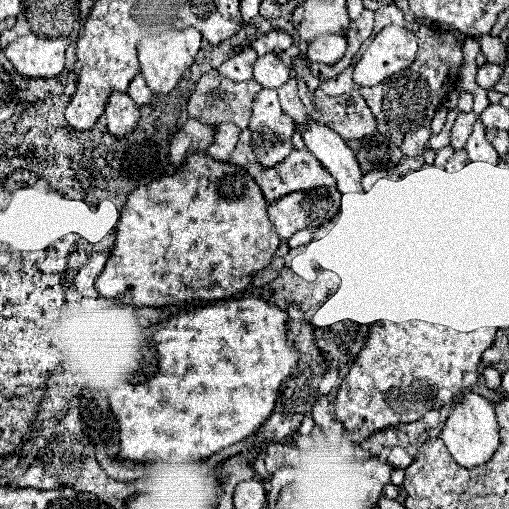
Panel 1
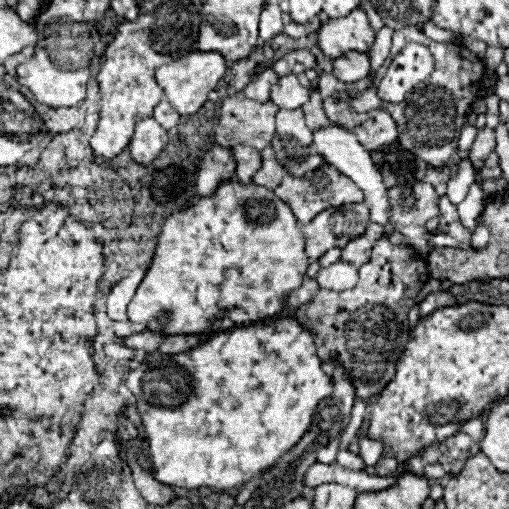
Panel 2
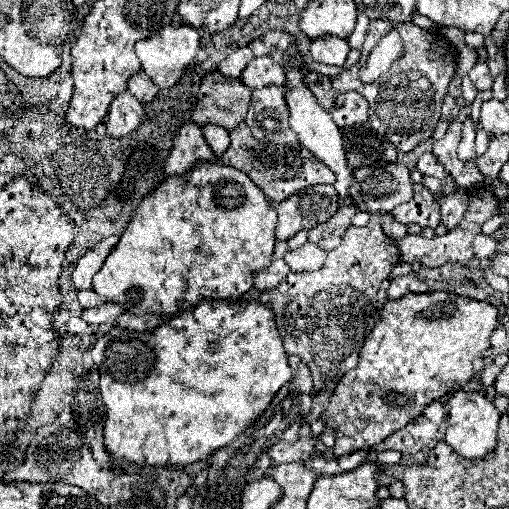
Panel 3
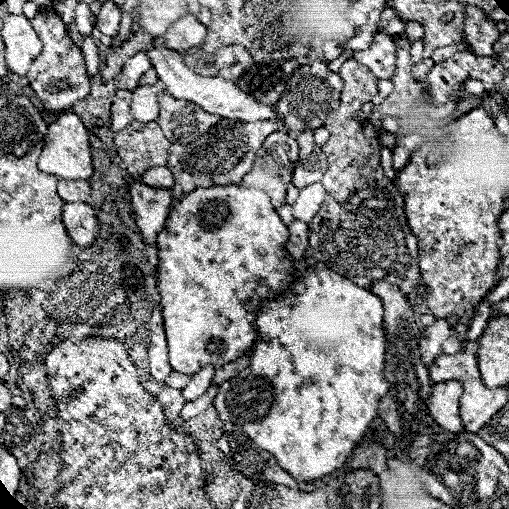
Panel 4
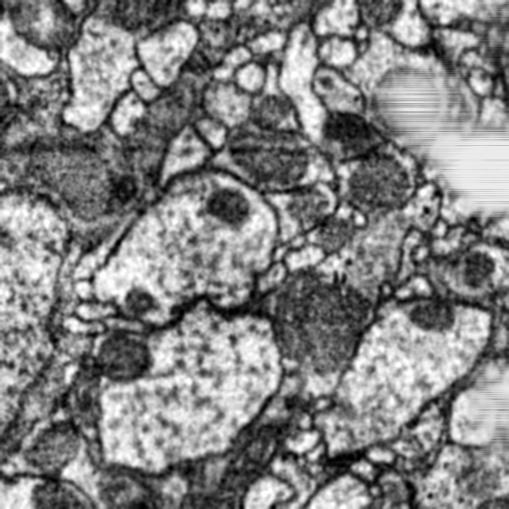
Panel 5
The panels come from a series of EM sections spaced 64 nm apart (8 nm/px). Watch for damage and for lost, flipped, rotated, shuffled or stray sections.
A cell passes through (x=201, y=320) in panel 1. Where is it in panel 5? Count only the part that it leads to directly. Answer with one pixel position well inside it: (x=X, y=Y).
(x=184, y=392)

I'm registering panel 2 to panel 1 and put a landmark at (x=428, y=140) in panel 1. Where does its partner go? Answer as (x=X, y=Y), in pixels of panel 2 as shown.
(x=455, y=153)

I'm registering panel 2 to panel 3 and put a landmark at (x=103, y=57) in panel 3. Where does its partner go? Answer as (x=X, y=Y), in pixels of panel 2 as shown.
(x=126, y=84)

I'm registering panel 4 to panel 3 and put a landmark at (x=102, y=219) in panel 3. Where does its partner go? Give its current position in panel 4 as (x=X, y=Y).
(x=136, y=315)

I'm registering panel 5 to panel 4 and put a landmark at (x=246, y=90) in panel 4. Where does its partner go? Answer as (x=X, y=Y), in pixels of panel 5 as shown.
(x=337, y=134)

